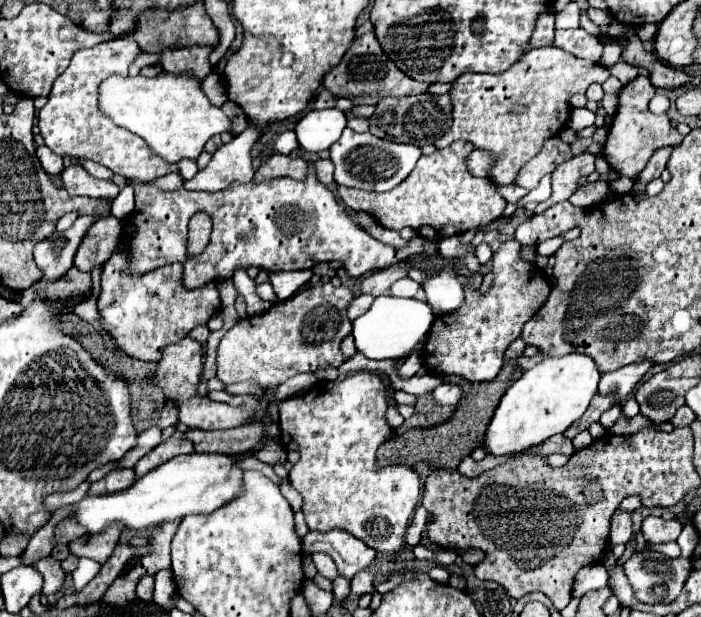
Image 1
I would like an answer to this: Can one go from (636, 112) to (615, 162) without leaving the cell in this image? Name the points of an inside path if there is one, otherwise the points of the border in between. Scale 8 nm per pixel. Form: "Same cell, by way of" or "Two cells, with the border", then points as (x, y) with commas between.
Same cell, by way of (627, 118)

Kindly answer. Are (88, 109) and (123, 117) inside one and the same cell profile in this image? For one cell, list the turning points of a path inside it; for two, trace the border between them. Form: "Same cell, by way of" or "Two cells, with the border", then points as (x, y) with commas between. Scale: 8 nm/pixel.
Two cells, with the border (100, 84), (97, 90), (99, 112), (104, 117), (110, 118), (118, 127), (127, 129), (130, 133), (135, 133), (138, 137), (142, 138)

